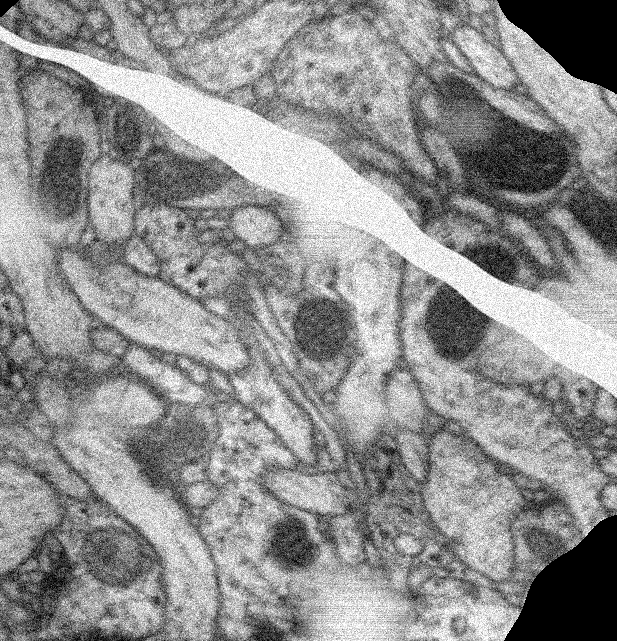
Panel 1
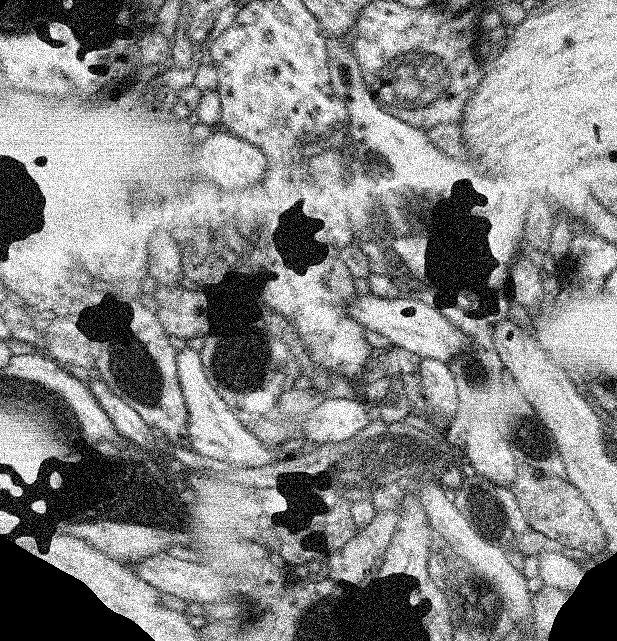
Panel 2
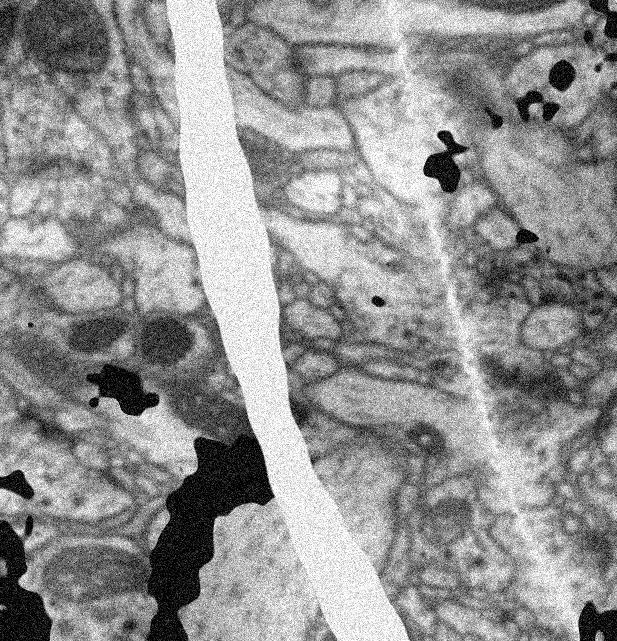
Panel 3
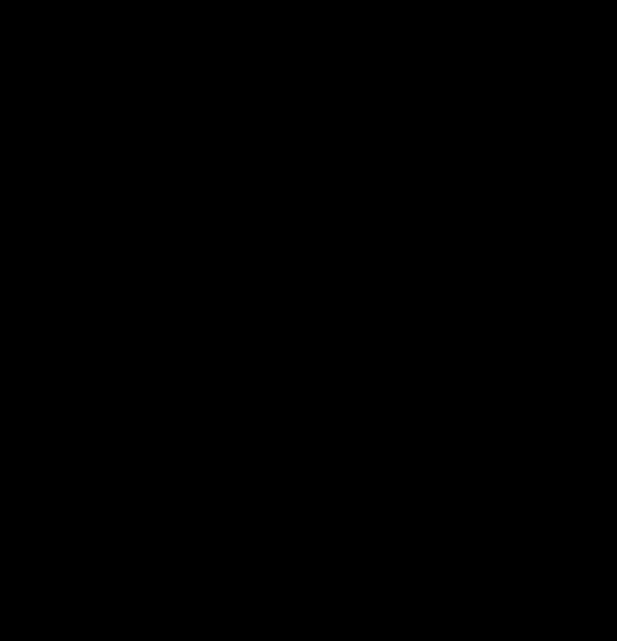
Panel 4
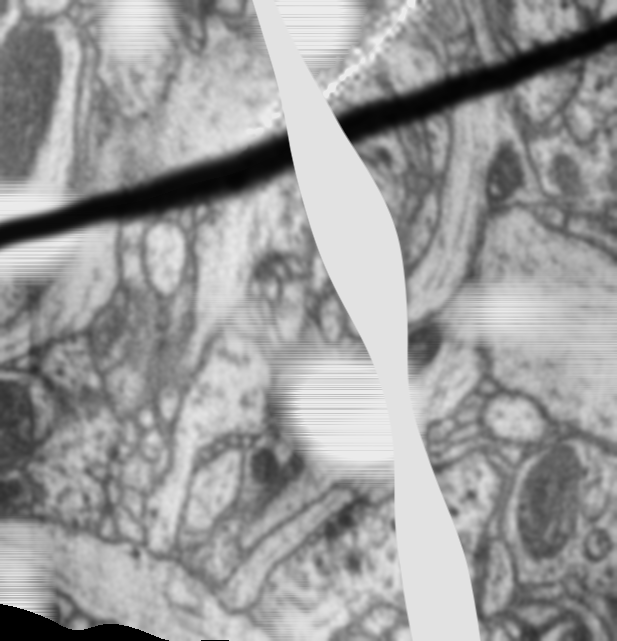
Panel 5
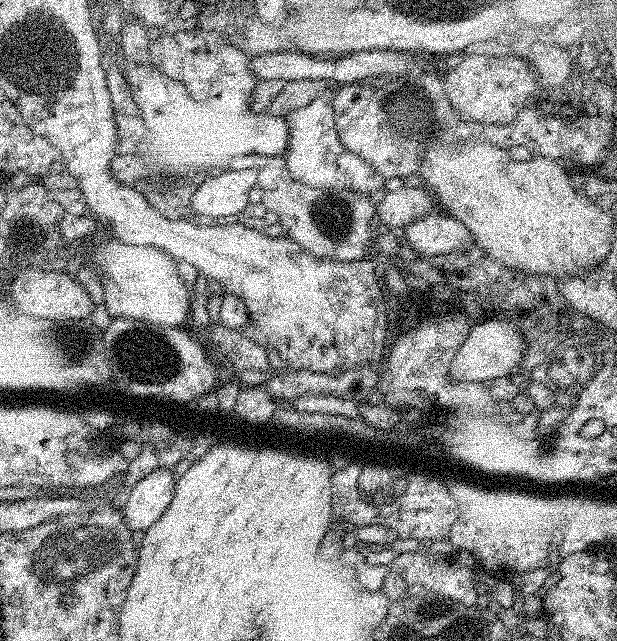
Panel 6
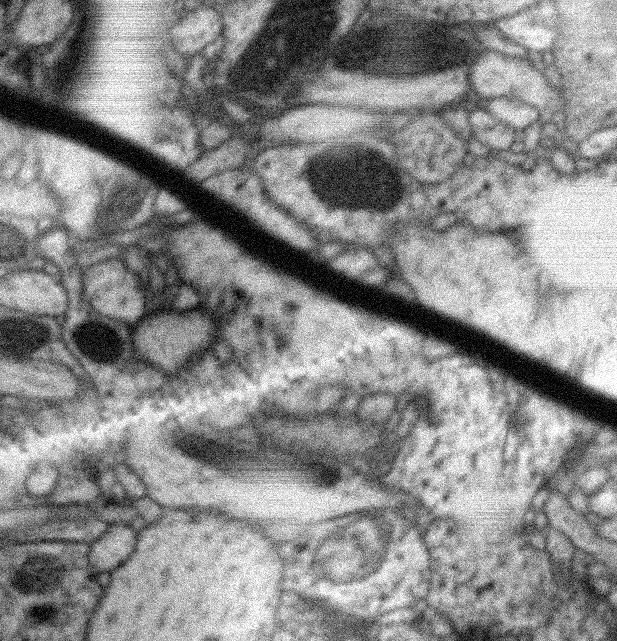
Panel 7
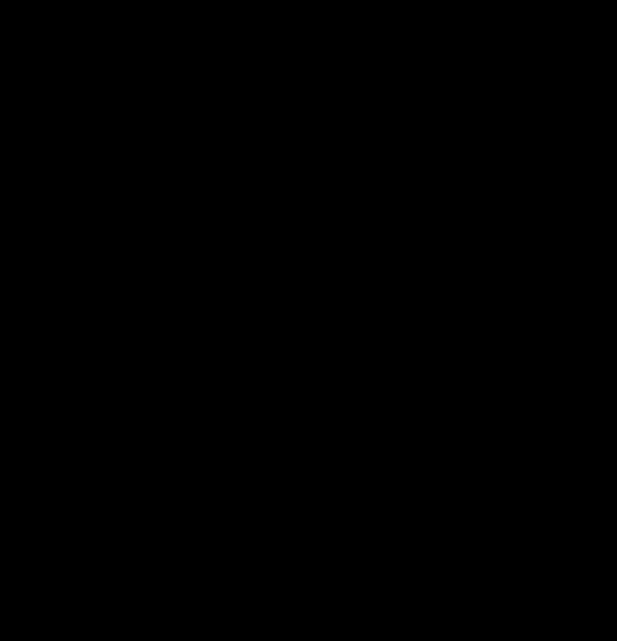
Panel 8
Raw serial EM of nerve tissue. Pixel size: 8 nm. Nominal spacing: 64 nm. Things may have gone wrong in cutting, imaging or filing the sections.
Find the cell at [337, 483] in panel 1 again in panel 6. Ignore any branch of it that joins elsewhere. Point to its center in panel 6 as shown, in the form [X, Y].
[492, 350]

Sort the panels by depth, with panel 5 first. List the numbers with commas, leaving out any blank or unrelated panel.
5, 3, 6, 7, 2, 1

